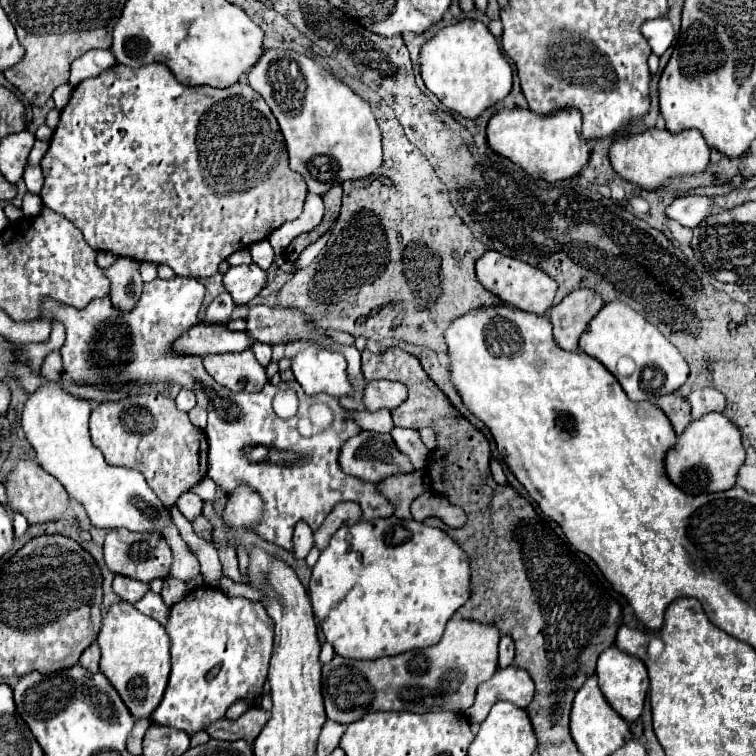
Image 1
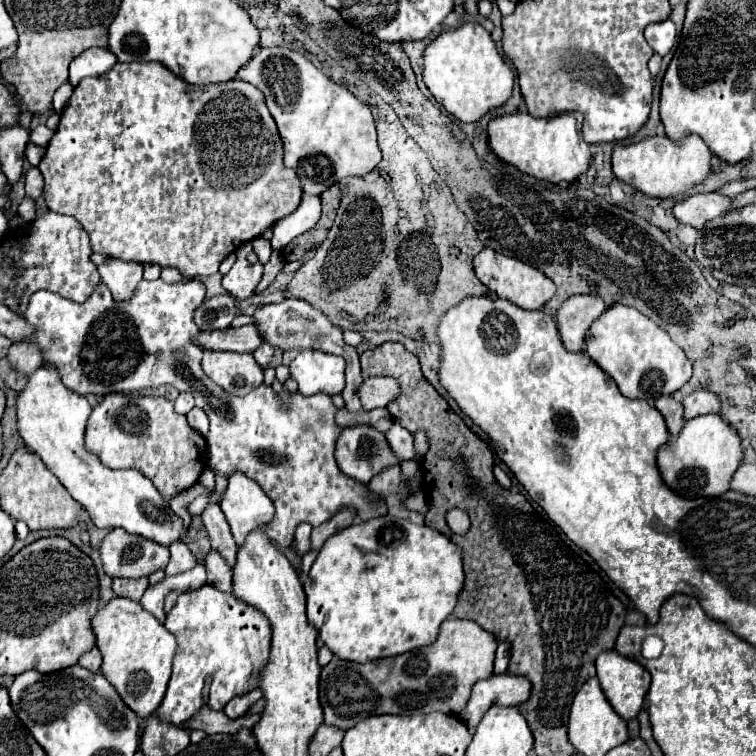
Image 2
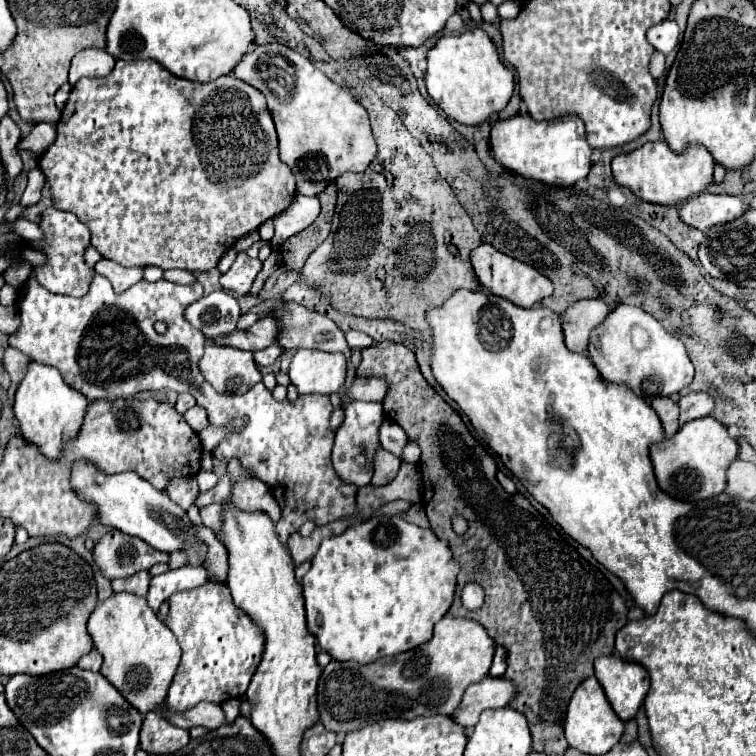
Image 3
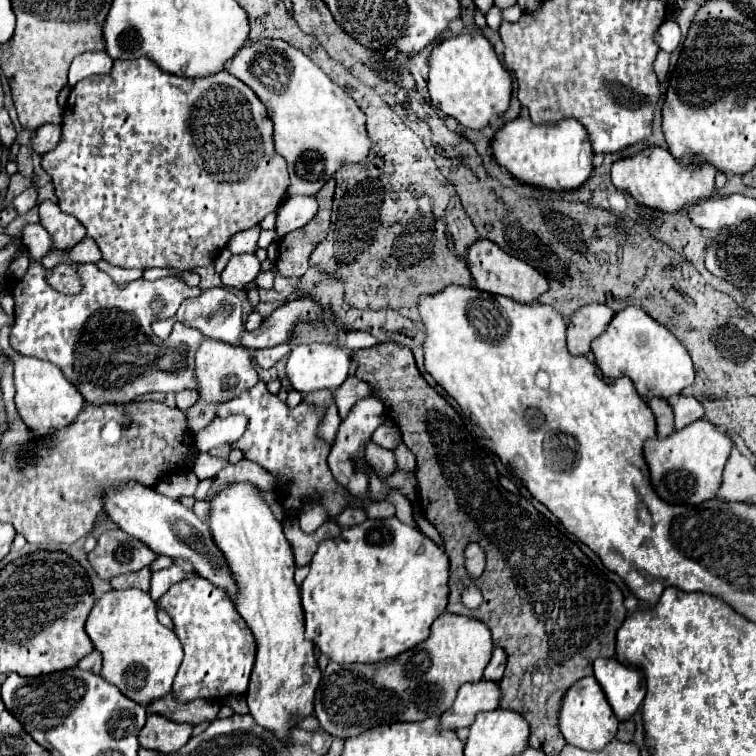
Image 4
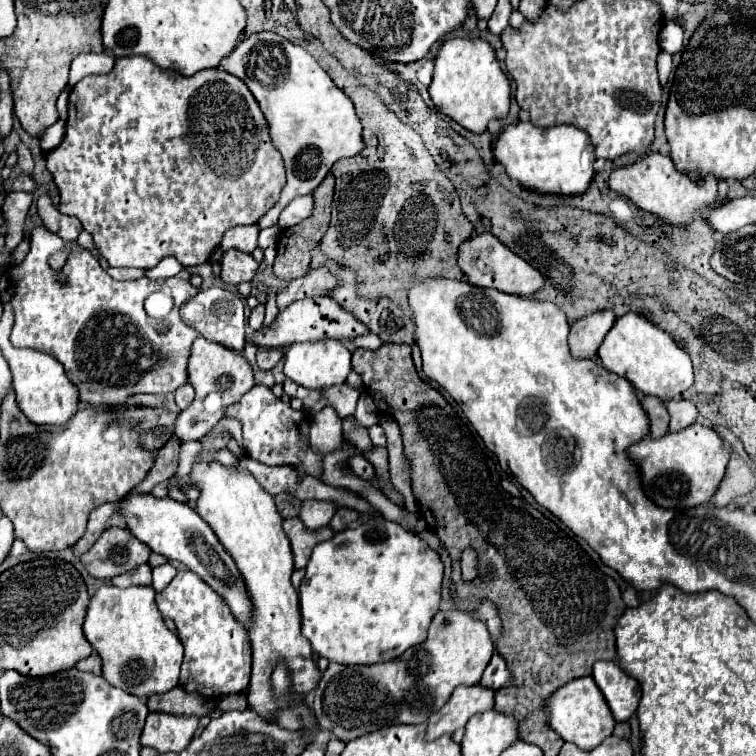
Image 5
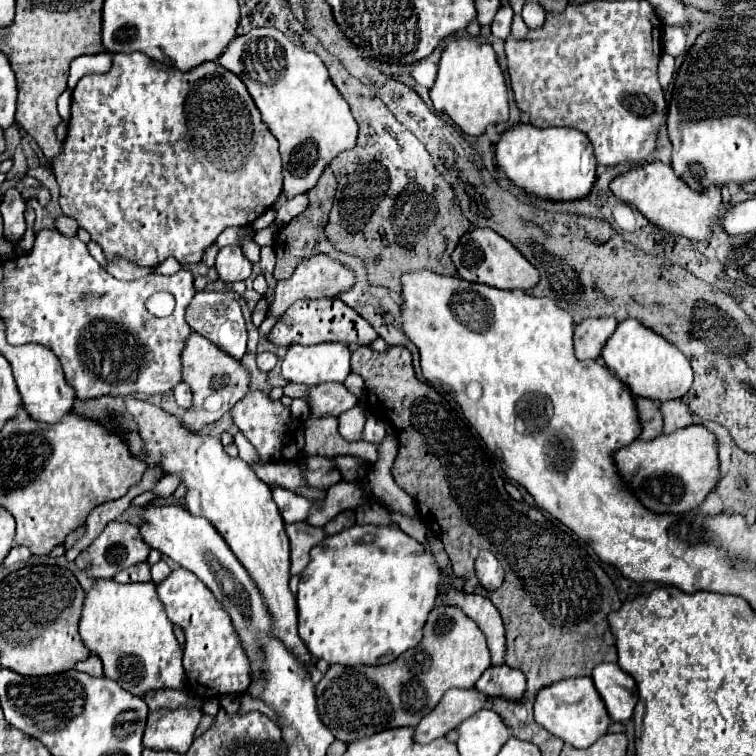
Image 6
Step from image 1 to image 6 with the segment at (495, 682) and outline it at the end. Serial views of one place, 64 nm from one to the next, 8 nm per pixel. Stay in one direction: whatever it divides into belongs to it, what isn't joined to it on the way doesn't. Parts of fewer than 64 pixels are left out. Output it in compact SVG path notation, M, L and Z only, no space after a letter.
M452 688L444 694L436 710L432 710L428 716L422 718L422 722L416 726L416 742L428 744L440 736L446 736L450 730L456 730L466 718L482 710L488 702L488 696L472 690L460 690Z

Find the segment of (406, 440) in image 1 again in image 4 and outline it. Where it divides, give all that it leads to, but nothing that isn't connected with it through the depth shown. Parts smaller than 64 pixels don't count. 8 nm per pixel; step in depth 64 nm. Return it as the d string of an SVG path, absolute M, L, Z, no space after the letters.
M380 424L372 436L372 442L382 446L382 448L388 448L388 450L396 450L396 446L402 442L402 434L400 430L394 426L394 424Z

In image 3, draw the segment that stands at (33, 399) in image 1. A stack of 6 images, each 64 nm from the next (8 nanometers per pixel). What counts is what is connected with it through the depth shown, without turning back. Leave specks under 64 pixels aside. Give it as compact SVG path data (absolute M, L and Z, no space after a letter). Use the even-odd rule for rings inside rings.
M32 362L28 366L28 372L16 390L14 414L16 414L18 430L20 430L22 438L36 444L38 450L48 460L62 458L64 444L68 444L70 440L74 440L78 436L86 410L88 410L86 396L80 396L80 392L76 392L68 384L64 384L64 380L56 368L44 366L38 362ZM76 460L70 468L70 486L76 494L80 494L80 500L96 506L98 522L104 526L112 526L130 536L138 536L150 546L168 554L174 550L190 552L192 548L206 552L206 544L196 538L194 526L188 520L186 512L180 510L166 496L166 492L156 490L152 484L142 480L136 472L104 474L92 462Z

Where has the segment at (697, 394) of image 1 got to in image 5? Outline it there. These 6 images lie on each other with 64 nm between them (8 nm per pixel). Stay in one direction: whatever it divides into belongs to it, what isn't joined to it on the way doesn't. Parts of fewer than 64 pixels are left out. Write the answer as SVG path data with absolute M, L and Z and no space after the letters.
M670 400L666 408L670 412L670 432L680 432L698 420L698 408L690 400Z

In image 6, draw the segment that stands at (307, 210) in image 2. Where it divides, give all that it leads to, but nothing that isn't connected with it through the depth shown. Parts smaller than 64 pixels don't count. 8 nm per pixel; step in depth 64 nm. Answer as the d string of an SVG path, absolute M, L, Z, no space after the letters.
M300 194L300 196L296 196L294 200L288 200L288 202L284 202L284 196L280 196L278 204L280 204L280 208L276 208L278 216L276 216L274 224L278 228L282 228L284 224L290 224L296 216L300 216L300 212L304 212L304 208L308 208L308 196Z

